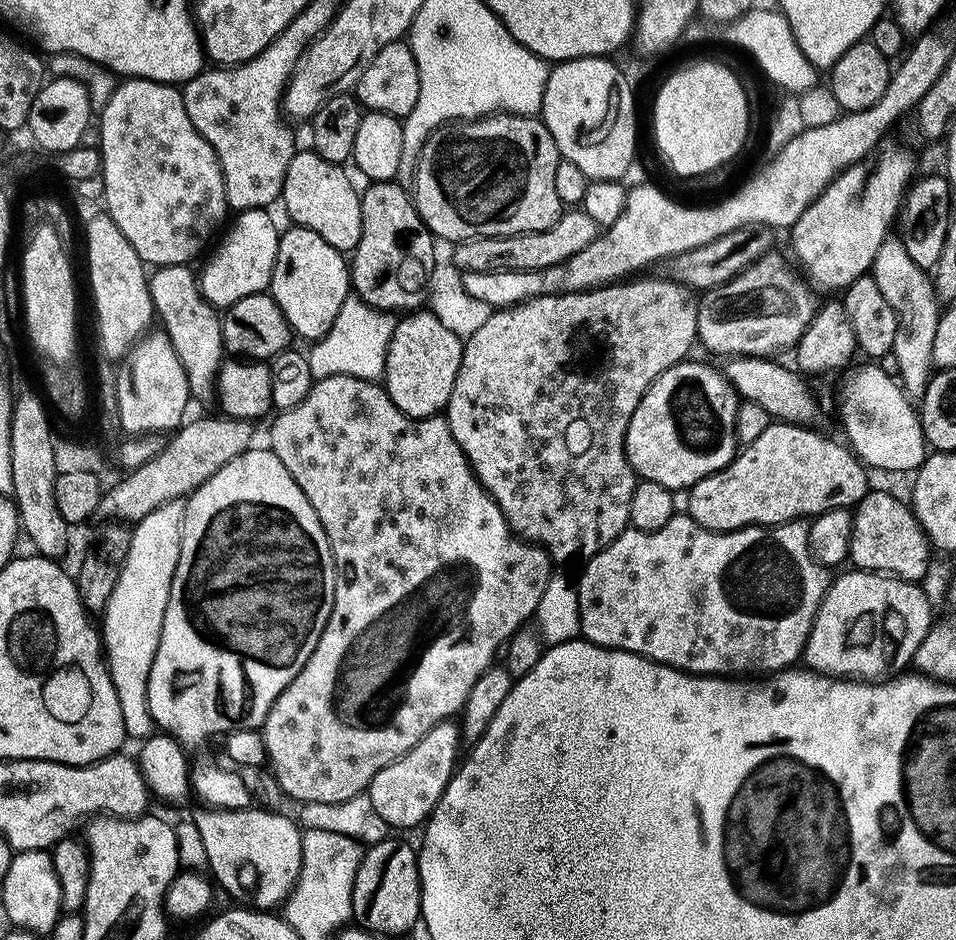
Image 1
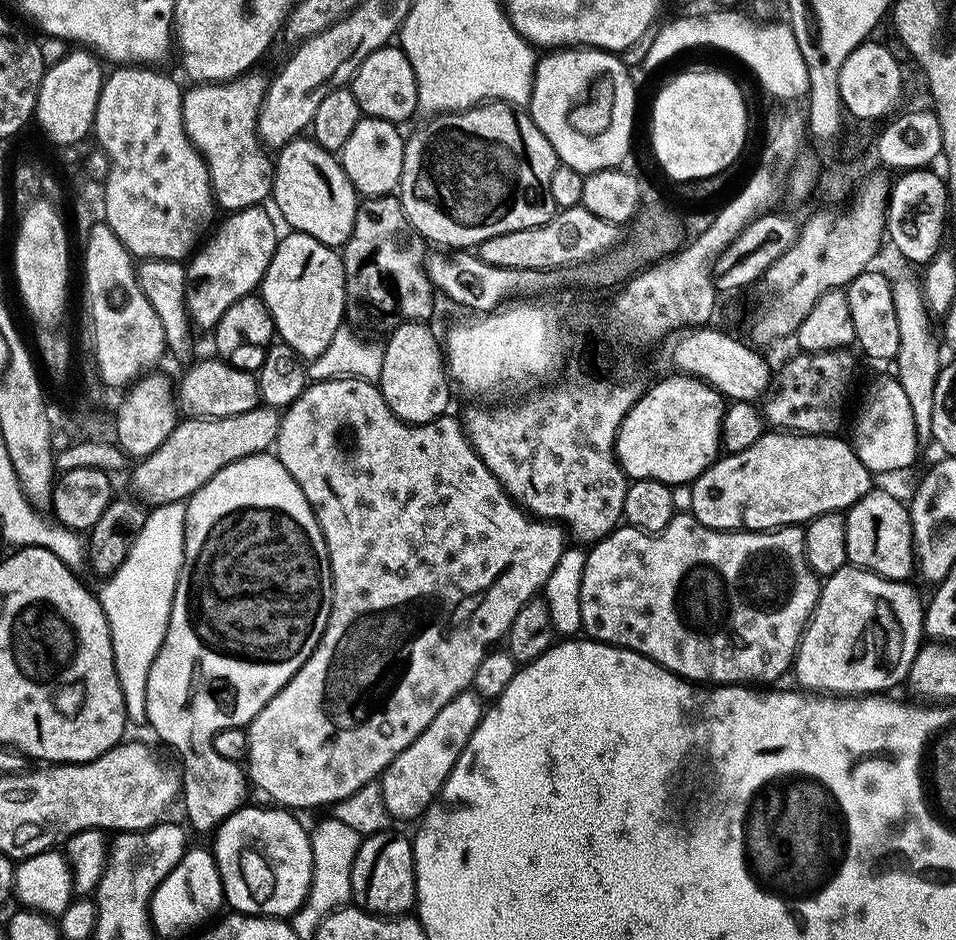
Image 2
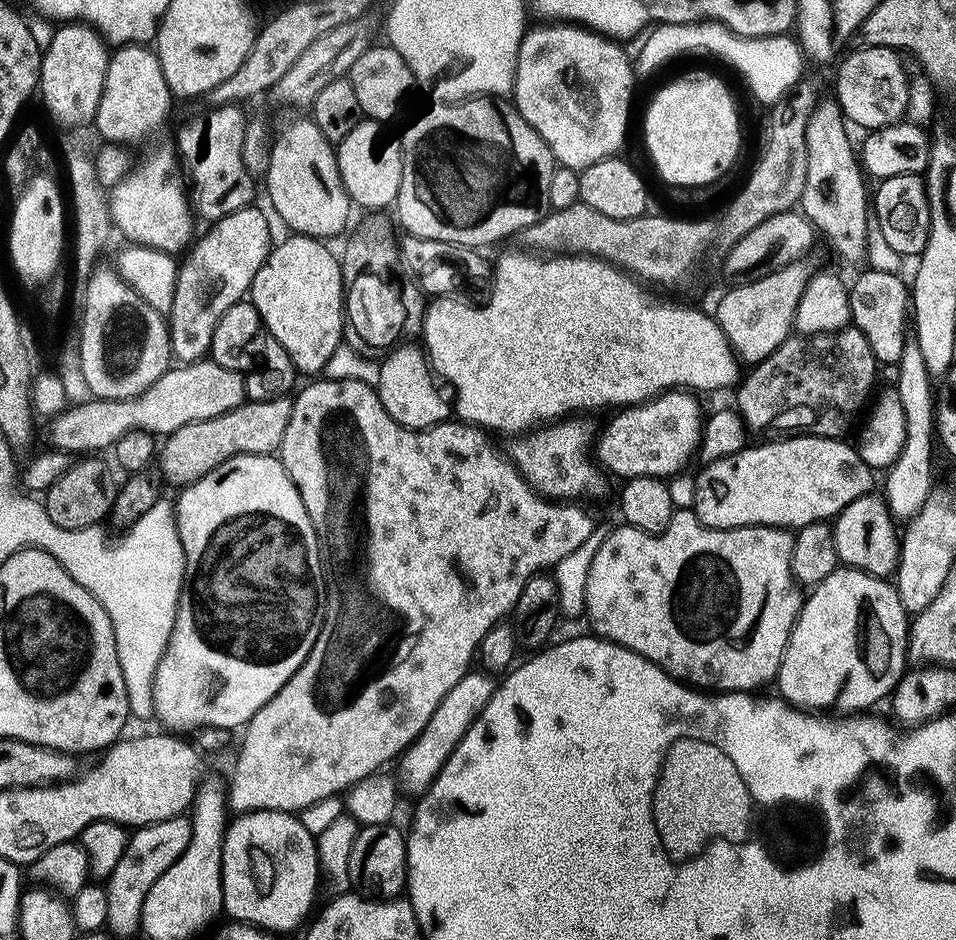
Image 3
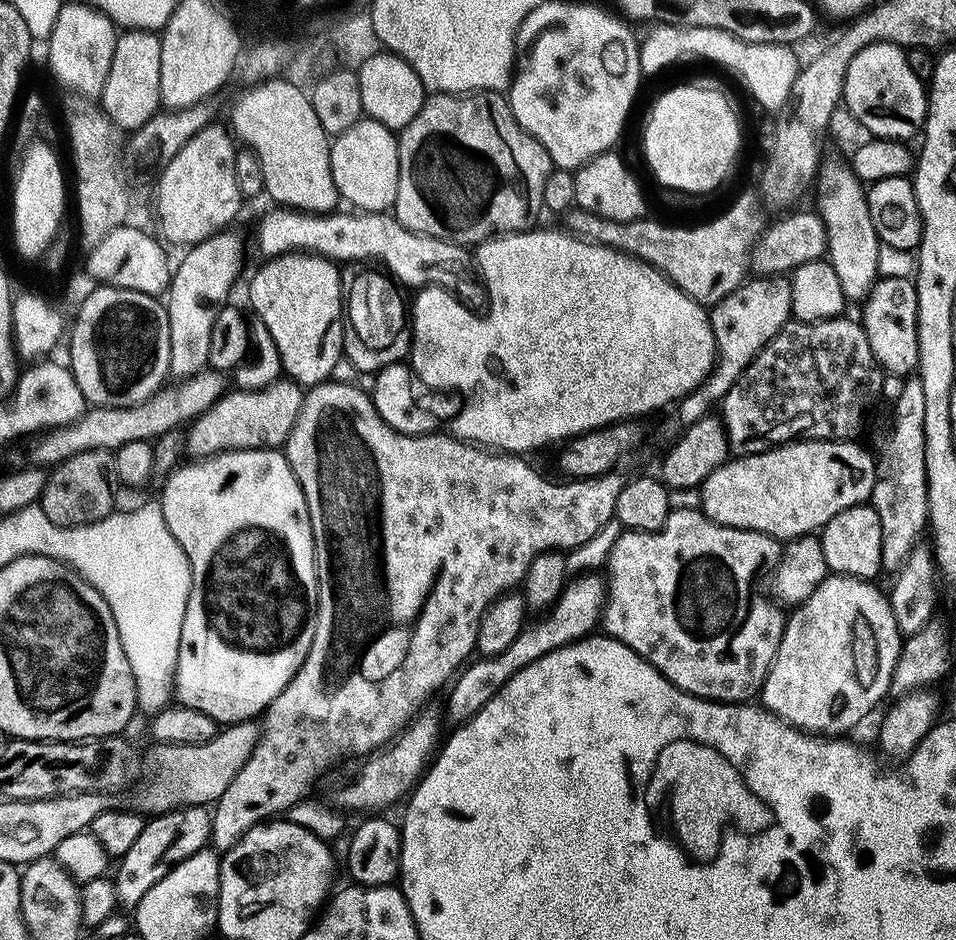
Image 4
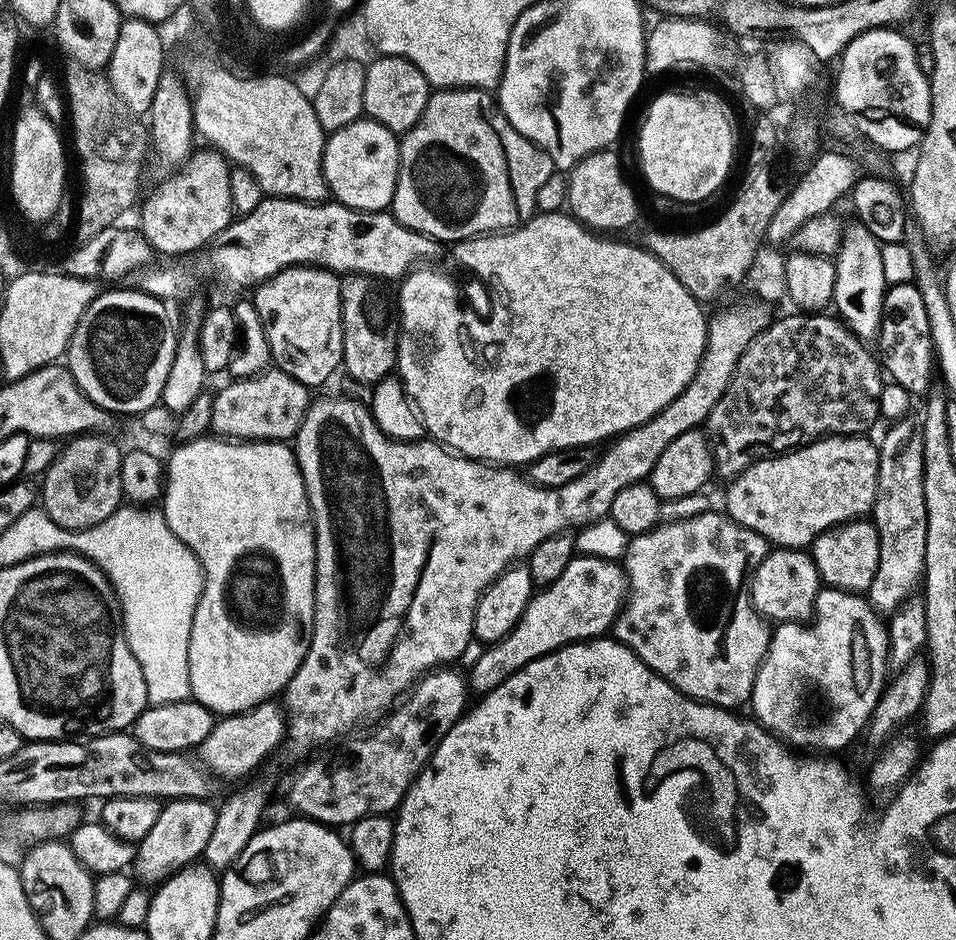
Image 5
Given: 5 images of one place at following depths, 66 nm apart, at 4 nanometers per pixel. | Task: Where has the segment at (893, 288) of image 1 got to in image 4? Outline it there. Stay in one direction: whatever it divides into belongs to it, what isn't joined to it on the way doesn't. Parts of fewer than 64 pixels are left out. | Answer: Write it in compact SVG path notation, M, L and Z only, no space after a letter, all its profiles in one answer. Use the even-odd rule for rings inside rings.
M919 378L904 381L902 394L894 401L892 434L888 445L876 460L876 481L870 503L882 522L882 565L885 569L899 569L912 549L917 547L920 531L928 523L928 491L926 490L926 433L922 430L926 405Z

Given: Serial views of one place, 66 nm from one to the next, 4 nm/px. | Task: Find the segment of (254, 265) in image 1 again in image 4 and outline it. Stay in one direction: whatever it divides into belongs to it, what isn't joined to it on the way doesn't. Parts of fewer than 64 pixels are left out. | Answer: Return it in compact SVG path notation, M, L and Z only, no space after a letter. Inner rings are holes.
M232 230L218 232L201 244L191 245L188 252L180 260L180 265L175 265L170 276L170 283L166 293L166 307L168 321L170 322L170 366L169 373L176 378L197 376L209 367L210 334L214 330L216 315L220 313L221 305L232 292L236 279L240 276L240 263L244 260L244 244L232 233Z

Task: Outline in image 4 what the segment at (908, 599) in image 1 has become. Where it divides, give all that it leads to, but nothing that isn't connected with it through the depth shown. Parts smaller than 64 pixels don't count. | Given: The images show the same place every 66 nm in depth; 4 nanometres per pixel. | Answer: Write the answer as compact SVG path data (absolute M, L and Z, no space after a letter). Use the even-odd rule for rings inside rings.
M829 574L827 578L818 586L818 590L814 590L814 594L810 594L810 598L806 598L795 609L793 616L787 617L784 625L784 633L782 634L782 642L778 646L778 654L774 658L774 662L768 671L768 677L764 680L762 689L763 707L773 712L780 719L785 720L787 724L793 728L800 729L801 732L811 732L817 736L827 736L829 738L840 738L851 728L856 728L872 711L876 708L876 703L885 695L889 695L892 687L892 675L894 674L894 666L898 662L898 654L902 647L902 633L900 627L894 622L894 614L892 613L892 602L887 595L884 596L876 589L875 583L859 580L856 576L841 576L839 574Z

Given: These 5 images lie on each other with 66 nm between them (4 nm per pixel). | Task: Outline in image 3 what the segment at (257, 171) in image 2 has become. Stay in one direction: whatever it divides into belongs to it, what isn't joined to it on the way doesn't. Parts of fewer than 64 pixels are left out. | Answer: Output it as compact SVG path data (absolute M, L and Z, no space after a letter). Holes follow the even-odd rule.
M232 102L213 107L208 121L190 121L181 130L180 137L174 141L179 159L190 181L191 207L200 216L204 215L208 222L221 220L223 216L229 216L234 210L249 207L253 203L252 195L256 192L255 186L252 185L255 184L254 177L248 173L242 160L246 113L235 106L240 107Z

